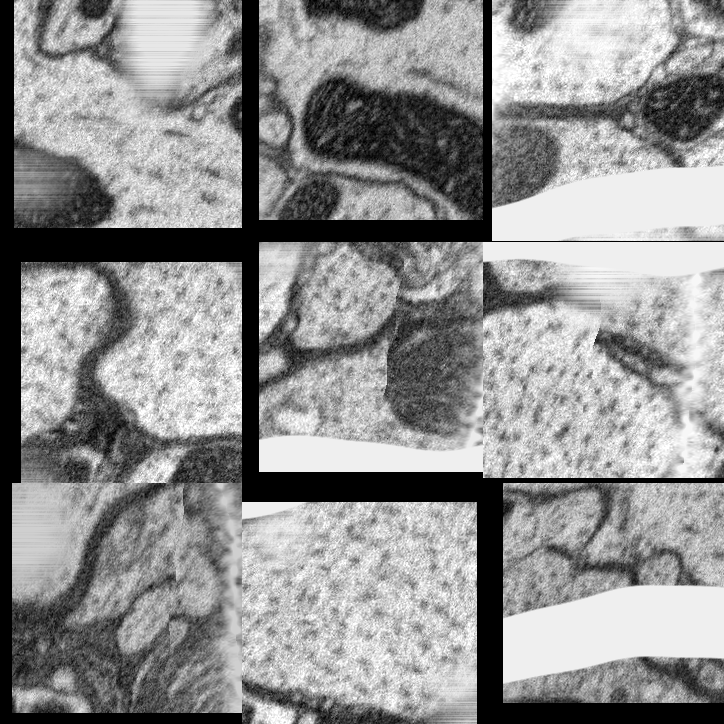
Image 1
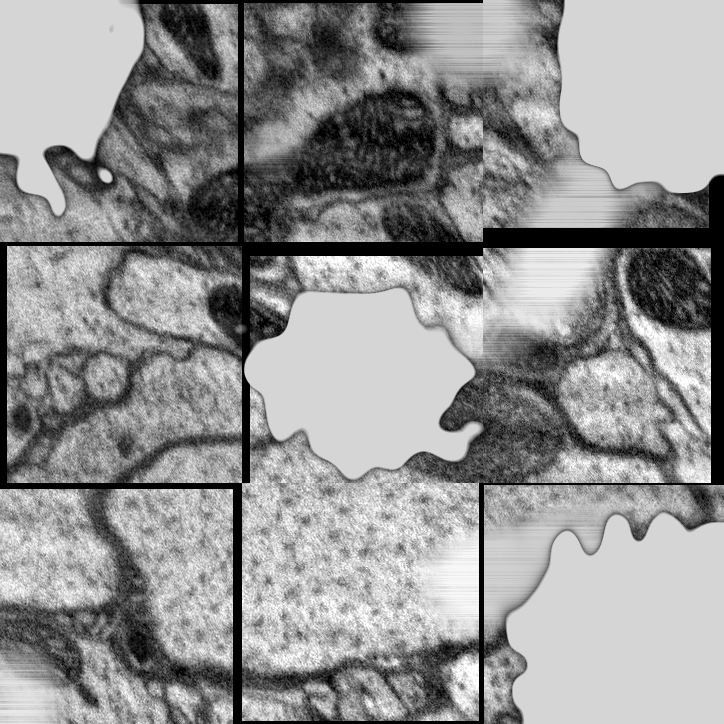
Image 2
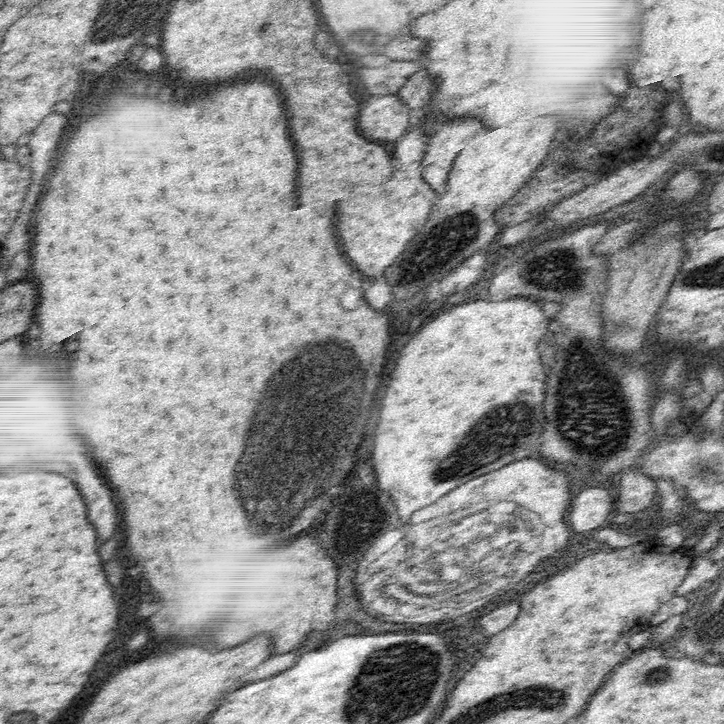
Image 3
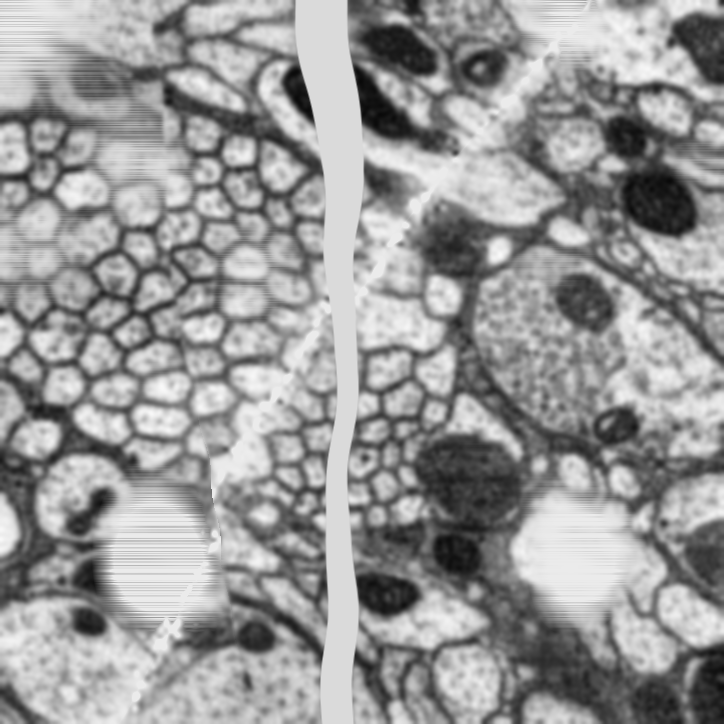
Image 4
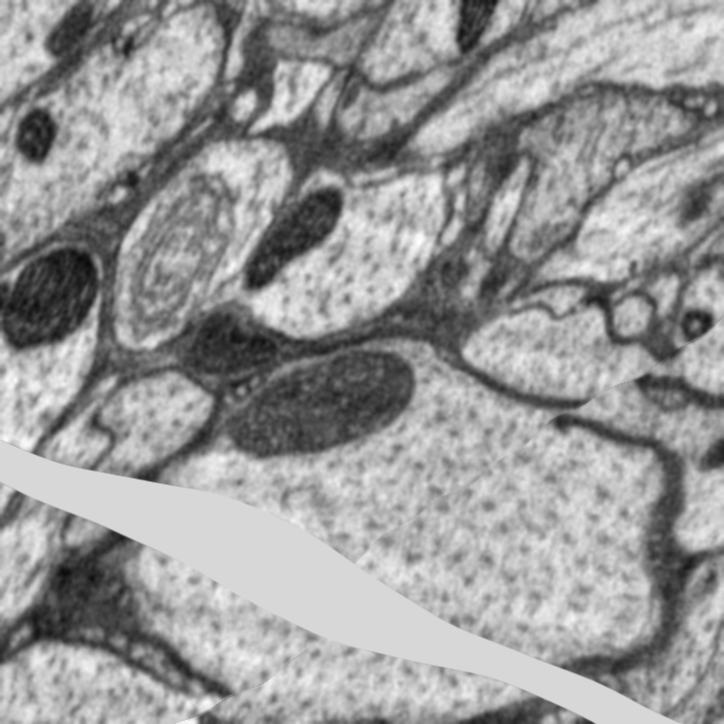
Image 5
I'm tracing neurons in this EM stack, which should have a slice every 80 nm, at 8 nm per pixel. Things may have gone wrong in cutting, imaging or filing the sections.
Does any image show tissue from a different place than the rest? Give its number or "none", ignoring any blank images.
4

